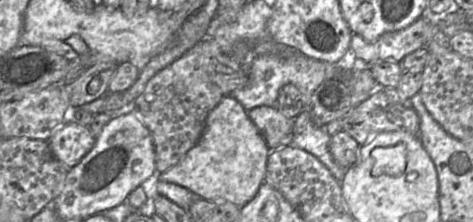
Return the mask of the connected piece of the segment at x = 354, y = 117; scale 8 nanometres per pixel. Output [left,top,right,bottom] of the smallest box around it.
[342,88,420,146]

